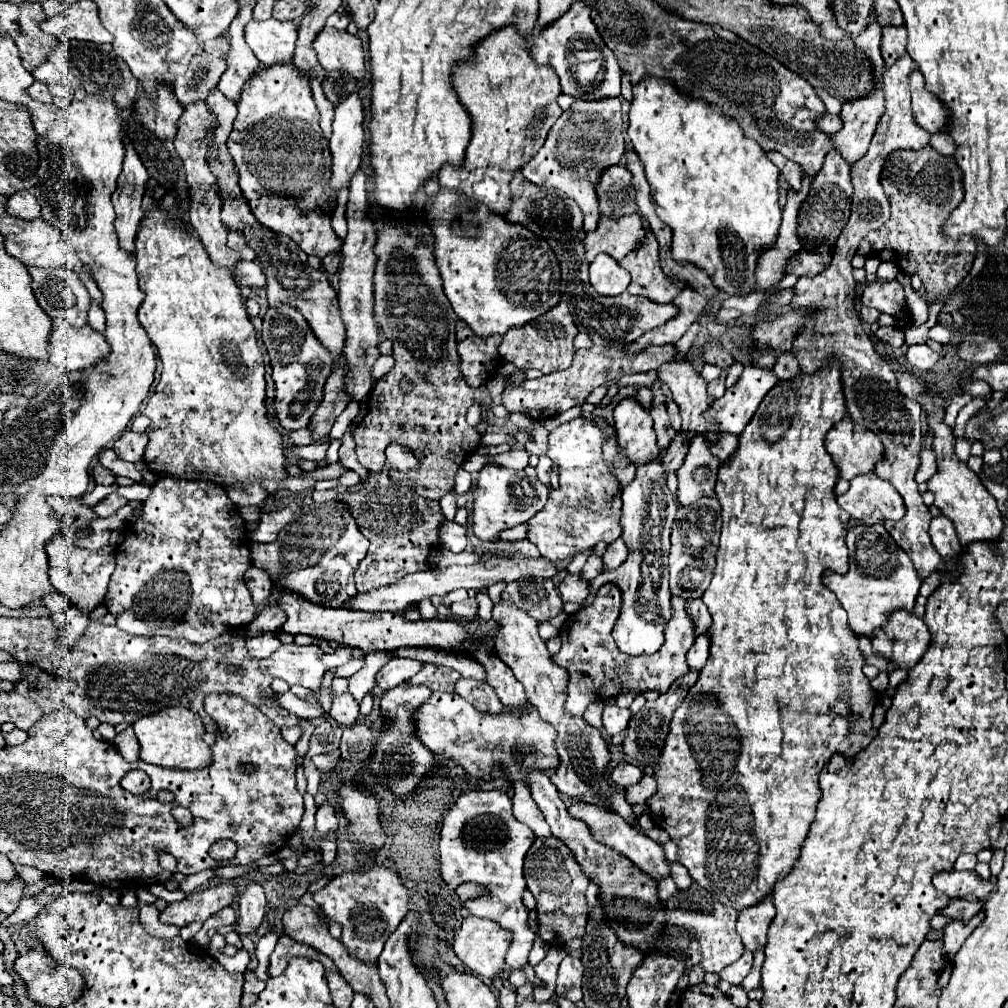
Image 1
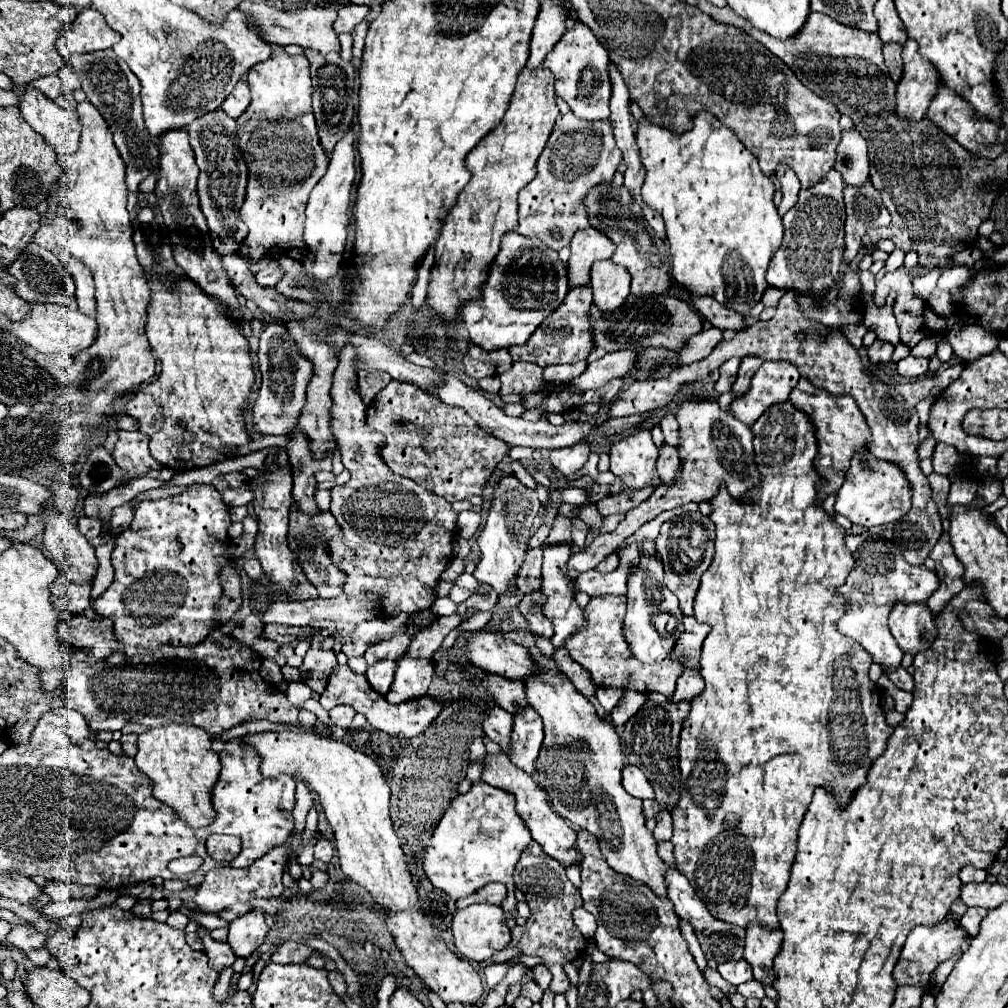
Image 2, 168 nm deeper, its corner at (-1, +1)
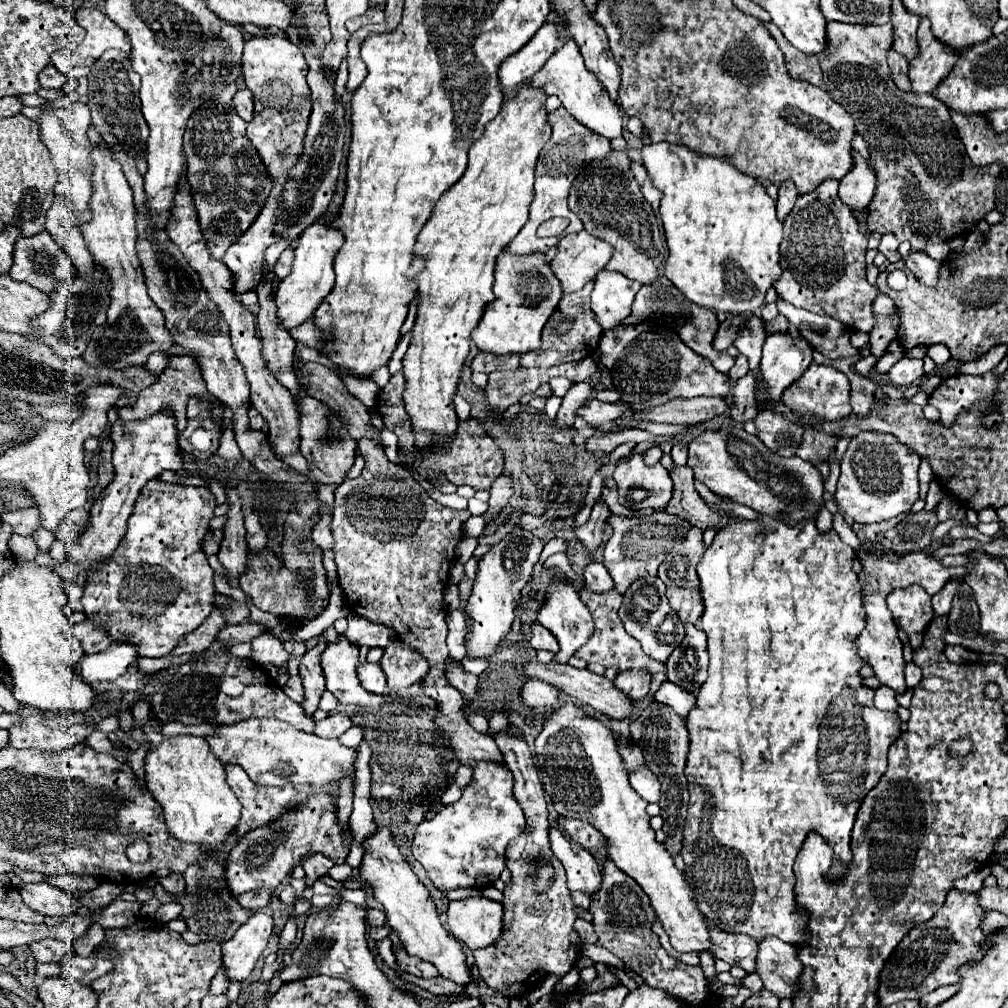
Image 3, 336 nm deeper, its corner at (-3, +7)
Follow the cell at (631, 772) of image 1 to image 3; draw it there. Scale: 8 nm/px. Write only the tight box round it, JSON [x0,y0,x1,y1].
[629,768,659,802]

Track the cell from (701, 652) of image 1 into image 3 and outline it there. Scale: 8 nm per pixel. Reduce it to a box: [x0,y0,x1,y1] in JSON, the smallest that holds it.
[655,680,695,716]

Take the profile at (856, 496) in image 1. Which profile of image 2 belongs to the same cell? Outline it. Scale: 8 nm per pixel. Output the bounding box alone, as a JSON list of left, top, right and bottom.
[835,450,911,526]

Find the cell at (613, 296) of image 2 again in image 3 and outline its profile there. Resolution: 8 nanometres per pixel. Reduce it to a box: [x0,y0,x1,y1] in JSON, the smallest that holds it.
[591,270,641,330]

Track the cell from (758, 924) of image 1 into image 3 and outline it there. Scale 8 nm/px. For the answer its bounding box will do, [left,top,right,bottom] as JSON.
[757,936,801,998]

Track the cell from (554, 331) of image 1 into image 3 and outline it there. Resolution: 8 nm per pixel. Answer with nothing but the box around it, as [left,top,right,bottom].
[521,282,603,368]

